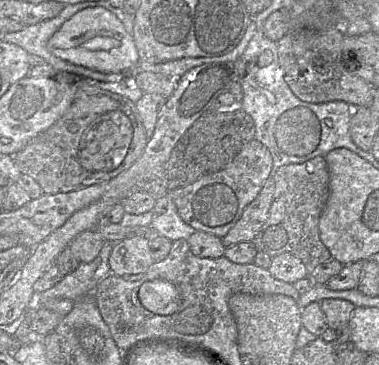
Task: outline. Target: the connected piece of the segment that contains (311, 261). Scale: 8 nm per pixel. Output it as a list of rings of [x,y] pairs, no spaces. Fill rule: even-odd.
[[[324,157],[280,167],[274,176],[275,189],[268,217],[252,242],[258,252],[275,257],[290,253],[301,260],[310,273],[330,259],[330,253],[319,238],[318,222],[328,193],[328,170]]]

